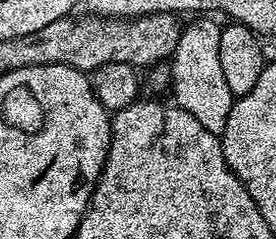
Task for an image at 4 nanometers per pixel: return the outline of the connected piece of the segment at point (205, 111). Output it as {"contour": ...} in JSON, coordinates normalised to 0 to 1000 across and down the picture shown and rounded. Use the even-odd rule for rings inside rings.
{"contour":[[[710,105],[663,126],[638,218],[620,243],[623,364],[620,402],[638,402],[634,435],[670,456],[746,548],[801,561],[819,531],[819,498],[841,460],[844,402],[833,364],[819,364],[819,331],[804,318],[804,264],[790,264],[793,134],[725,138]]]}

